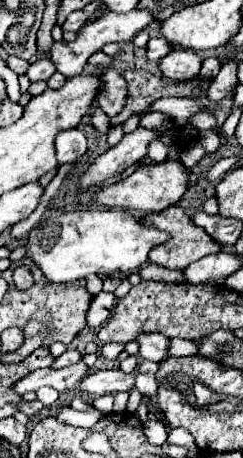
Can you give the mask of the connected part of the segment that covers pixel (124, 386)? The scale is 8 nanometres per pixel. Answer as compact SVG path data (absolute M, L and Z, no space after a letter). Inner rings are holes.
M121 369L95 371L95 373L89 373L85 379L81 379L81 383L77 387L93 397L115 395L119 391L131 391L135 387L135 375L125 373Z

